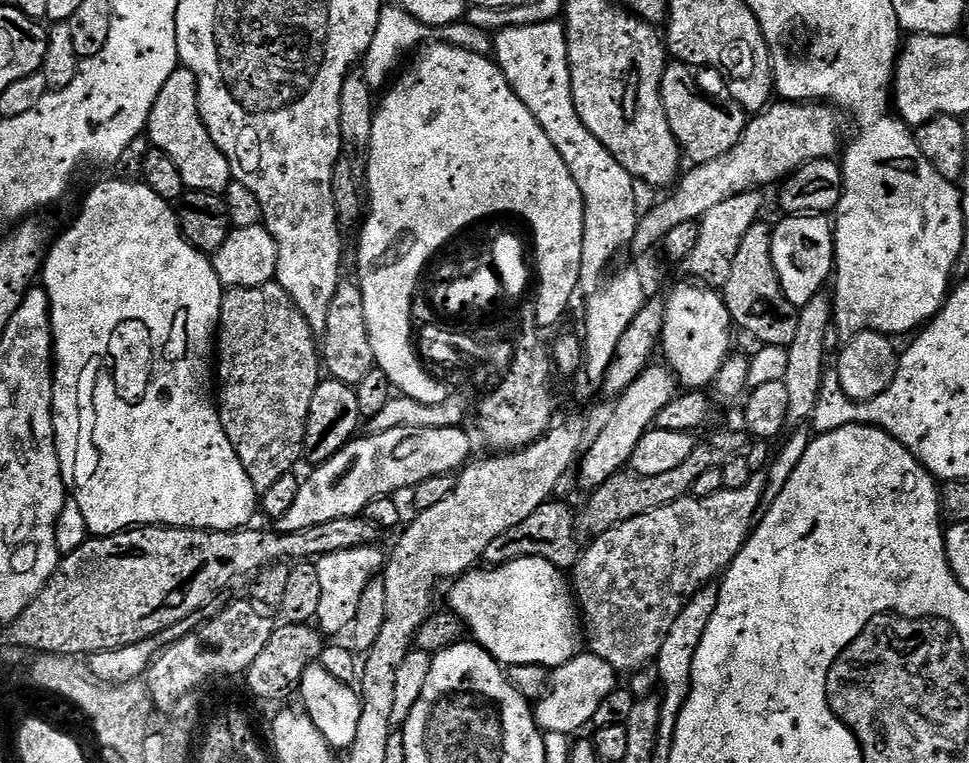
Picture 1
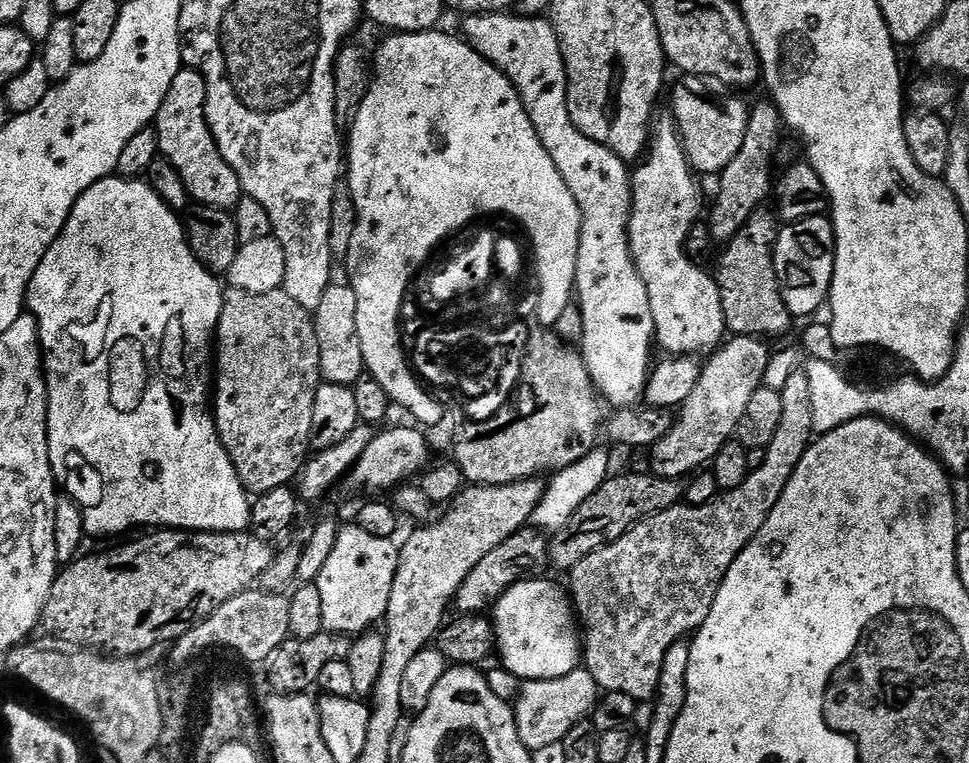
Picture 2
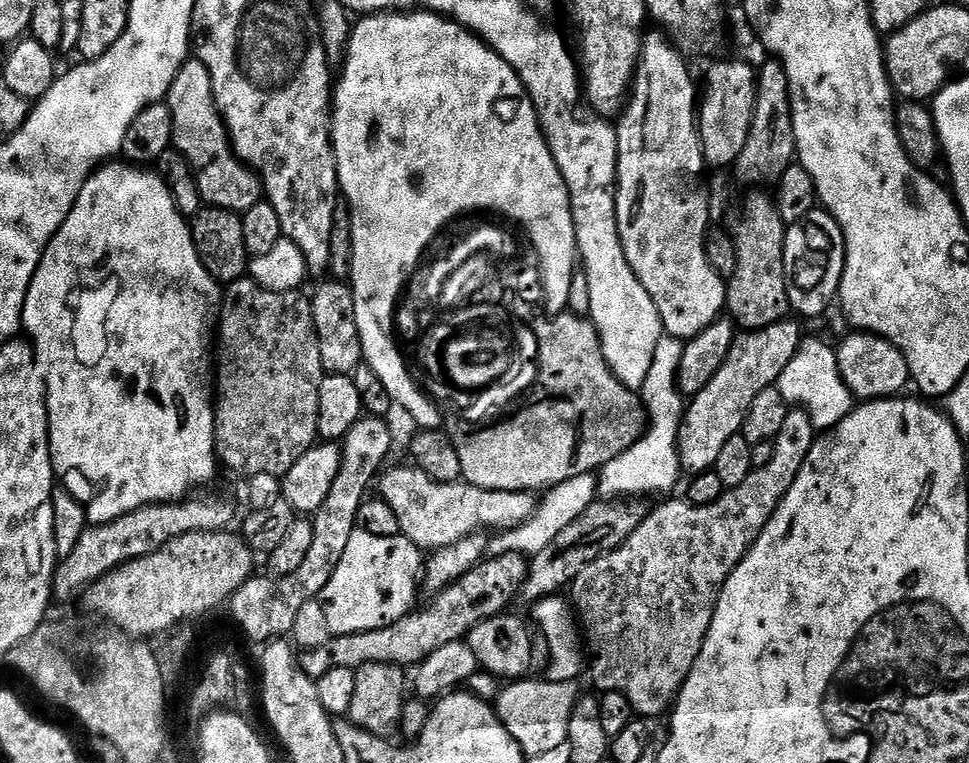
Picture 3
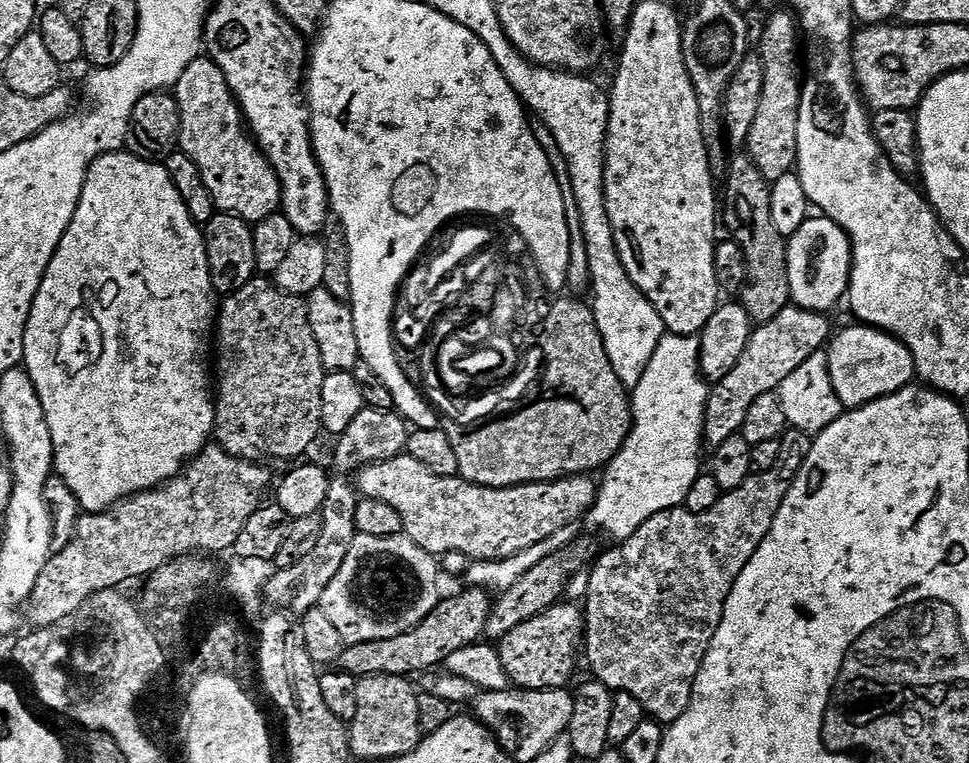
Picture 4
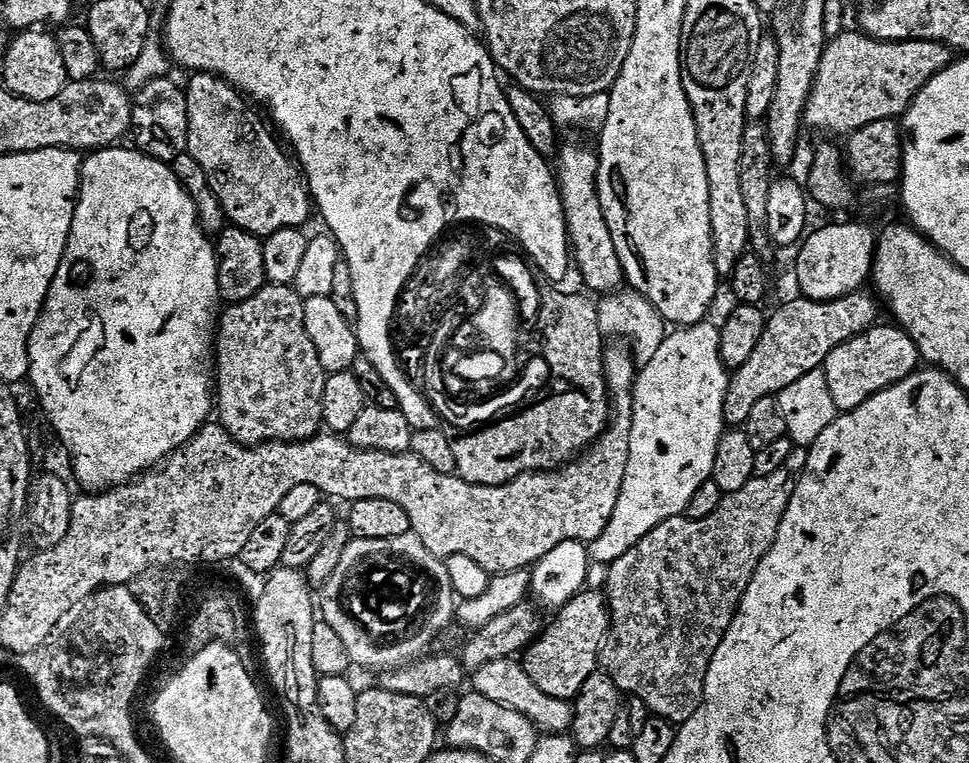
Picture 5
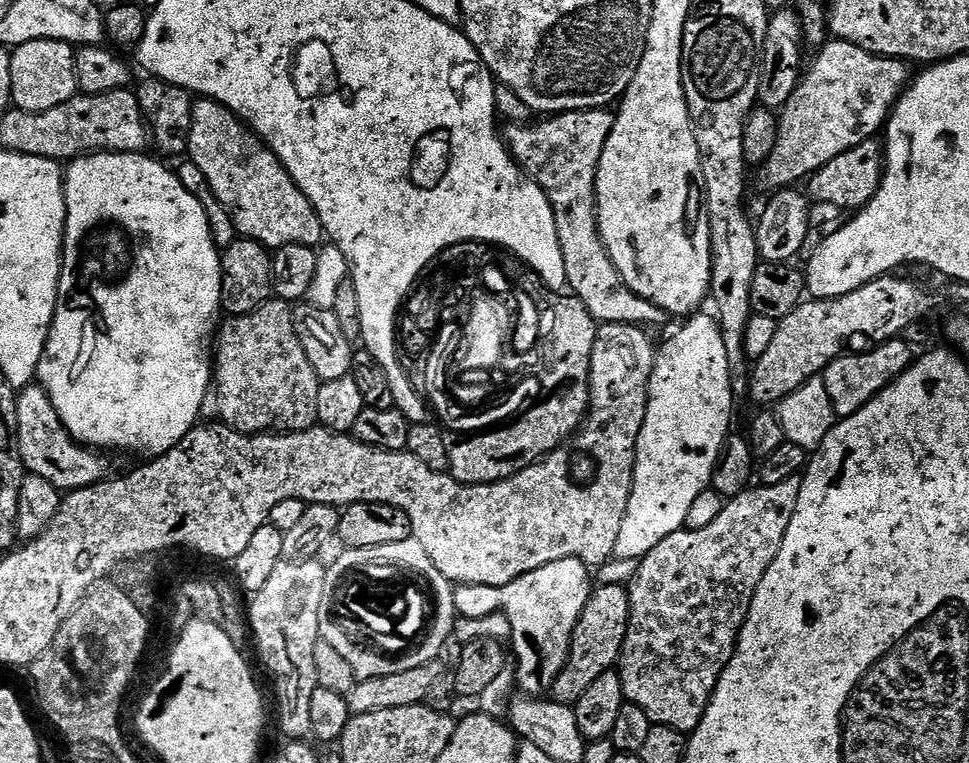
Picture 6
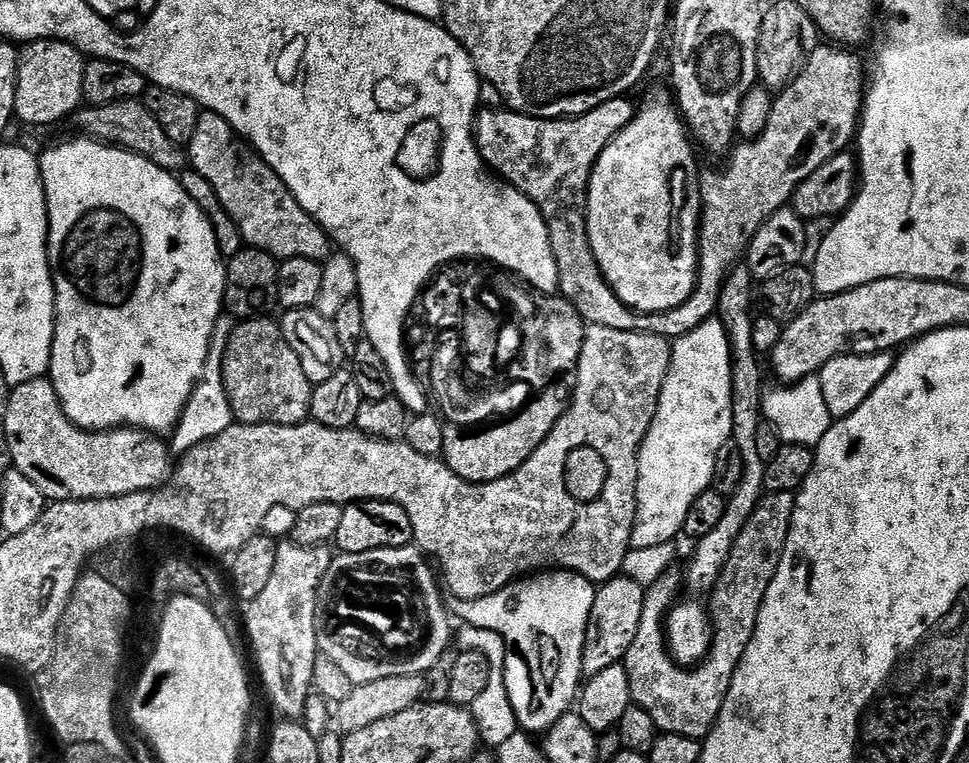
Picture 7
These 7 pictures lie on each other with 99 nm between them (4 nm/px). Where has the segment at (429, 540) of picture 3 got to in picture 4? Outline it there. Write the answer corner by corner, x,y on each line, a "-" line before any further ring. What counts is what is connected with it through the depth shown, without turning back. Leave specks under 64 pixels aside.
401,454
360,469
354,484
361,497
378,499
379,502
392,506
402,520
403,535
409,536
433,558
441,558
447,552
461,552
468,556
469,561
474,561
508,559
527,547
542,542
556,530
575,523
579,517
581,519
596,500
598,484
592,479
594,478
589,475
581,474
561,480
519,484
513,488
483,488
480,484
461,480
459,475
440,477
418,458

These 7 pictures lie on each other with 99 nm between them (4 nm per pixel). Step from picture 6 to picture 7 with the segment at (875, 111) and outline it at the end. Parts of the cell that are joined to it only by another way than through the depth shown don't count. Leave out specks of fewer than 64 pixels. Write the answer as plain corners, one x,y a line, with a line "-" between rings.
820,46
814,49
804,68
775,97
777,100
764,124
764,133
741,148
733,147
725,172
701,173
699,262
720,260
729,270
735,267
752,236
768,221
770,214
785,207
800,184
828,159
843,153
851,140
853,143
857,139
865,88
865,81
860,81
858,61
850,61
847,68
834,53
823,52

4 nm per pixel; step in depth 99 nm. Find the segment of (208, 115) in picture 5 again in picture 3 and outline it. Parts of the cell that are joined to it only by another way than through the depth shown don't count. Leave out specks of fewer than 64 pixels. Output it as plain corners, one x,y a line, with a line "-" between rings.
189,58
178,70
174,82
170,86
166,103
172,115
172,148
184,156
185,162
195,177
200,199
205,205
213,208
225,208
237,214
243,214
262,200
260,177
236,157
232,151
232,142
228,139
228,128
220,117
220,111
214,98
210,70
201,60

